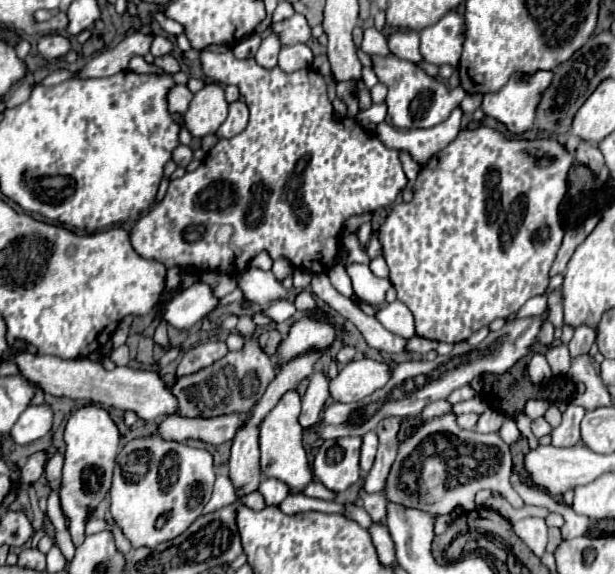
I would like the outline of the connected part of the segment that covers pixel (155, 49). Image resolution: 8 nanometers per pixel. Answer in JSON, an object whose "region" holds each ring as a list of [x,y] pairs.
{"region":[[[155,36],[153,42],[151,42],[151,54],[153,54],[155,58],[169,54],[171,48],[173,48],[173,42],[171,42],[169,38],[165,38],[165,36]]]}

